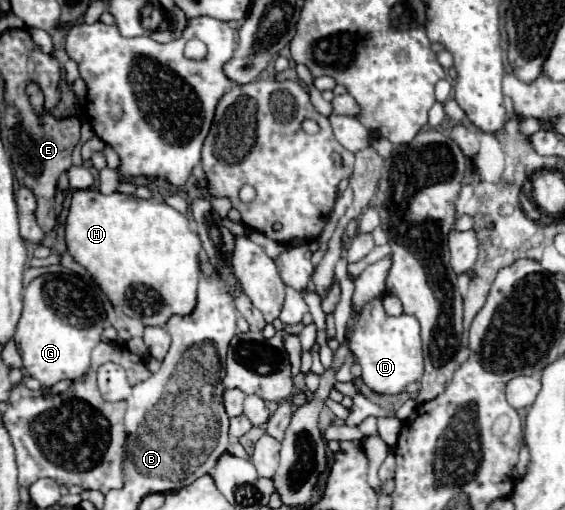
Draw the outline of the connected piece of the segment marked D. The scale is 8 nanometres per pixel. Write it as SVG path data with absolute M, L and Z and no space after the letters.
M382 297L372 299L358 315L352 313L348 321L348 329L352 331L350 335L350 349L356 355L356 359L362 365L362 381L376 393L386 393L386 395L398 395L406 389L406 385L420 381L424 373L424 359L422 359L422 343L420 343L420 325L418 319L412 315L400 315L400 317L388 317L382 307Z

